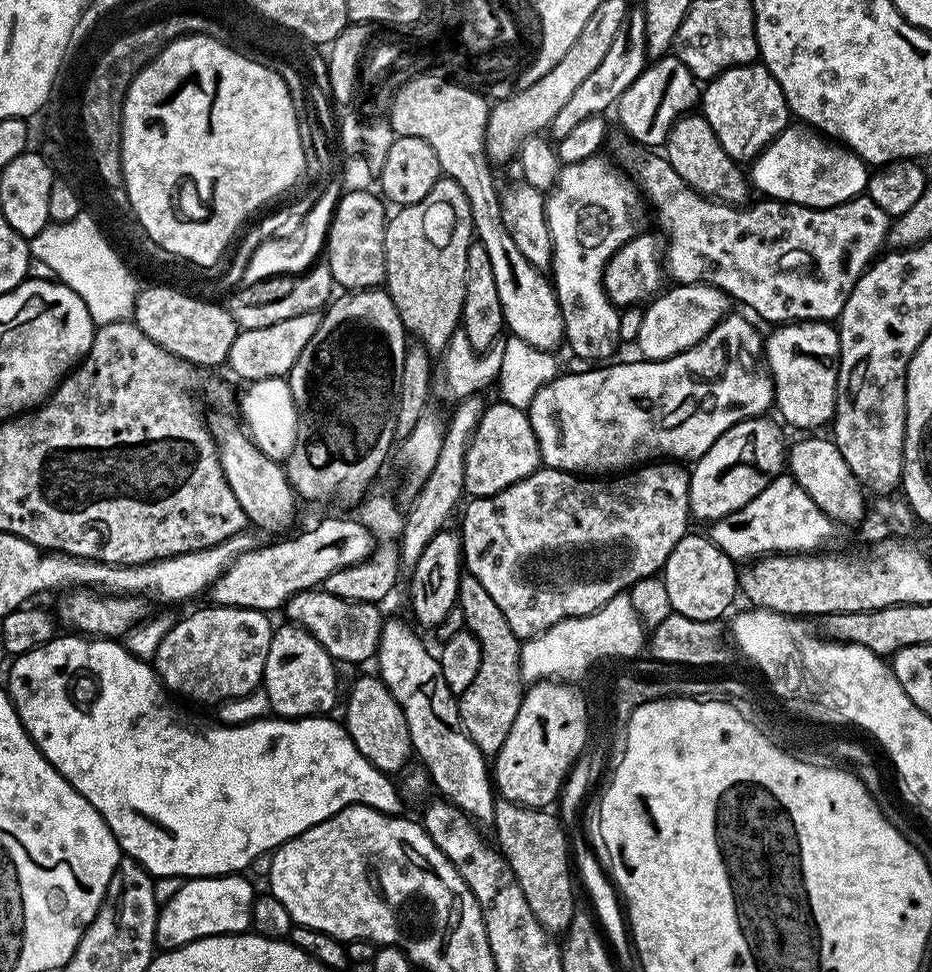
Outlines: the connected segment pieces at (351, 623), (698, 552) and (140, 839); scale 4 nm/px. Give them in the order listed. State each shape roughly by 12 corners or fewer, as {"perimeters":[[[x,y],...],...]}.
{"perimeters":[[[315,587],[282,612],[332,659],[364,664],[379,652],[376,604]],[[707,535],[684,536],[662,579],[673,612],[717,620],[738,568]],[[119,639],[11,661],[36,749],[153,878],[243,873],[351,804],[339,719],[199,728]]]}

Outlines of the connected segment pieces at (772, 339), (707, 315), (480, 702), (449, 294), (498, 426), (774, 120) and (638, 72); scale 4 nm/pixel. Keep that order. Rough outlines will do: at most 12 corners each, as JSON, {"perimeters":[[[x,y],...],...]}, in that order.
{"perimeters":[[[782,324],[762,352],[785,425],[836,415],[840,333]],[[676,284],[643,309],[634,348],[665,360],[729,311],[709,284]],[[476,576],[457,607],[482,650],[457,704],[486,758],[506,742],[524,693],[521,641]],[[441,178],[384,226],[386,291],[440,354],[461,327],[472,211]],[[485,407],[464,490],[498,494],[542,464],[527,411]],[[760,62],[702,88],[702,114],[722,150],[755,160],[790,124]],[[643,7],[550,125],[559,142],[608,111],[650,63]]]}

